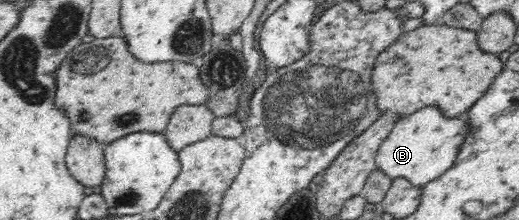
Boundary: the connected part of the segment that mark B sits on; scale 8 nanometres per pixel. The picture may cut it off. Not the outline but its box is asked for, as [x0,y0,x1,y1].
[376,107,465,187]

